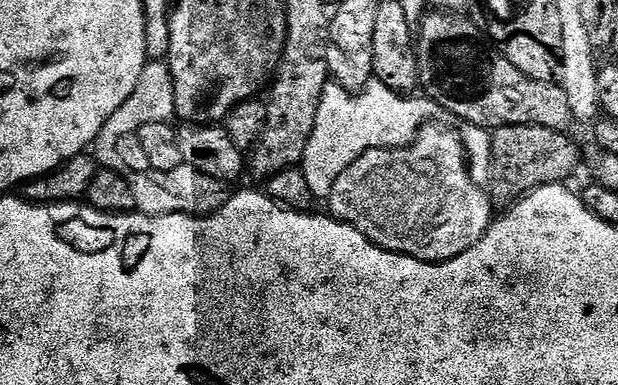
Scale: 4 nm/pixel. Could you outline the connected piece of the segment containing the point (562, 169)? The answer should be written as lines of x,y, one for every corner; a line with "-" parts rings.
502,126
492,132
492,169
486,191
495,207
507,210
547,184
564,184
580,168
580,152
571,135
546,126

